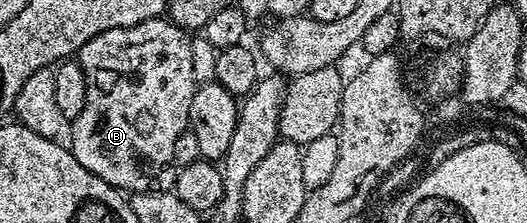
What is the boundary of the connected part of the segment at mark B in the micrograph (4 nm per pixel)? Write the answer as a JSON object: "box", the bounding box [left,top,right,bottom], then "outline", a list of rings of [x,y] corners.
{"box":[70,16,197,195],"outline":[[[158,16],[134,27],[102,31],[82,46],[78,60],[86,75],[86,107],[71,122],[70,148],[86,171],[128,195],[166,192],[175,186],[178,170],[172,163],[174,143],[188,128],[190,99],[197,87],[191,63],[192,40],[180,26]]]}

